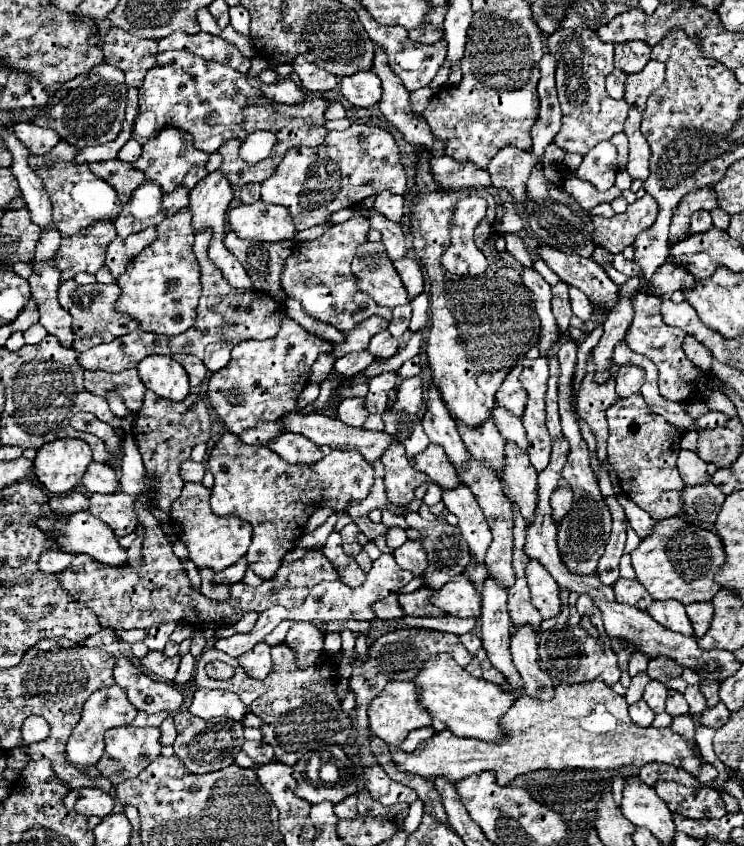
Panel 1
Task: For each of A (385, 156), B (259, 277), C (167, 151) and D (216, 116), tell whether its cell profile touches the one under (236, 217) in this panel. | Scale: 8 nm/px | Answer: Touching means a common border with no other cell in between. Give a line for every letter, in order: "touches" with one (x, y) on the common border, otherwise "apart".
A: touches (284, 207)
B: touches (255, 239)
C: apart
D: apart

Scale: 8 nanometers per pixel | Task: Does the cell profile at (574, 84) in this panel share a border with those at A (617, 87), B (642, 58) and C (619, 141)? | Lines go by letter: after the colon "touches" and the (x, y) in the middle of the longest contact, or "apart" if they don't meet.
A: touches (606, 88)
B: touches (613, 57)
C: touches (616, 133)

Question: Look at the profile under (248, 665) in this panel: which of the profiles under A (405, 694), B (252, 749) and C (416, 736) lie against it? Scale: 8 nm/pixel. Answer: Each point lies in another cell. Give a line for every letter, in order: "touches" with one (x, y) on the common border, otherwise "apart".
A: apart
B: apart
C: apart

